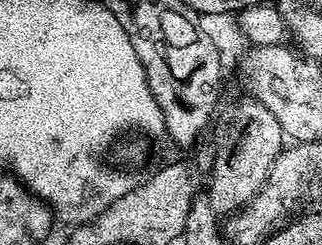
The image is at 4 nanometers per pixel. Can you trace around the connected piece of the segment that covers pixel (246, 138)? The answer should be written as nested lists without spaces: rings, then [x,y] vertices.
[[[246,96],[232,116],[239,128],[239,139],[234,145],[220,148],[216,153],[215,166],[208,173],[212,208],[219,216],[237,214],[262,191],[270,169],[278,163],[284,149],[284,135],[276,116],[272,116],[272,112],[252,96]]]

